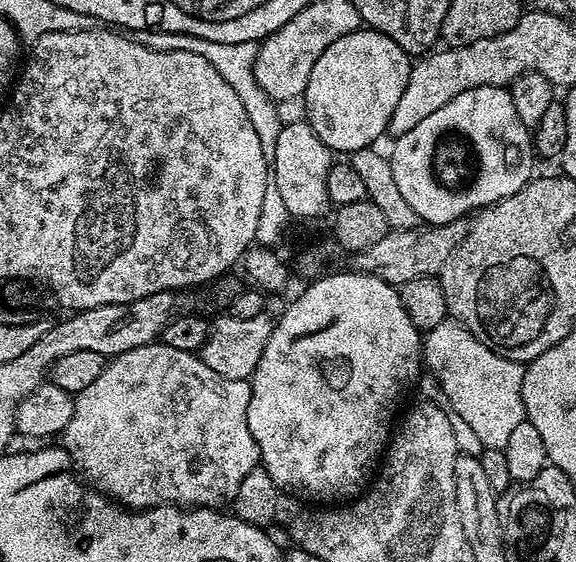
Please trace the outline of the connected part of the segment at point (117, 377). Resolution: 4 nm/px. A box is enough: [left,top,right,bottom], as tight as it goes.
[60,342,260,510]

